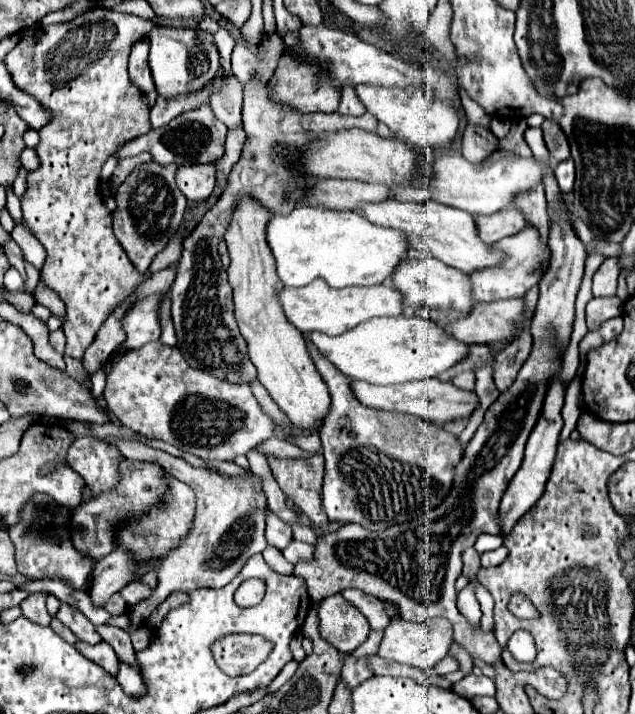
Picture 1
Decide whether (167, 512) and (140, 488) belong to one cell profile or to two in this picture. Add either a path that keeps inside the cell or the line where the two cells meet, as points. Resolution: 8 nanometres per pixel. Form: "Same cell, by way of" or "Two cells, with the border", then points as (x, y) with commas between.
Two cells, with the border (123, 524), (127, 521), (137, 520), (141, 513), (148, 510), (152, 504), (165, 501), (168, 489), (168, 483), (164, 480), (165, 473)

